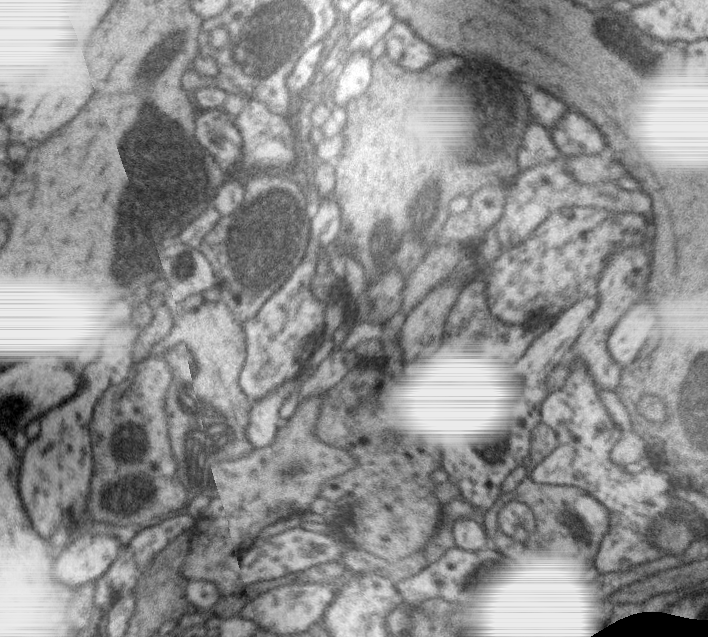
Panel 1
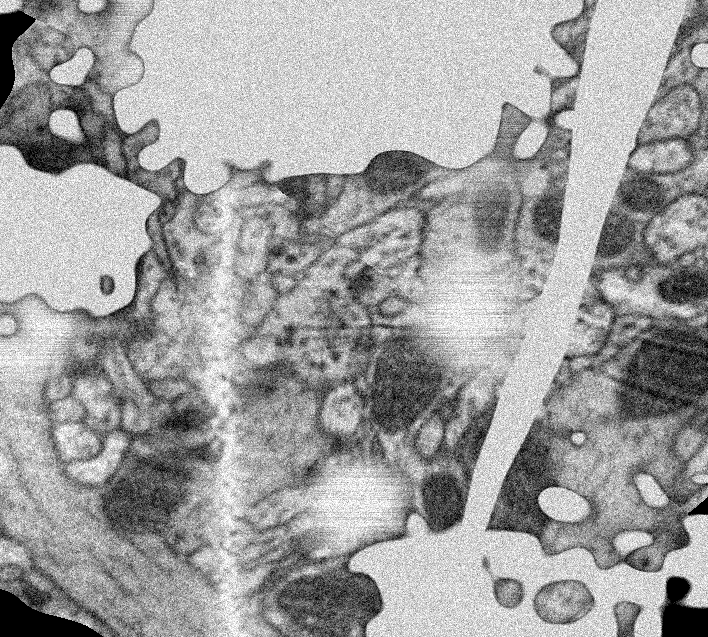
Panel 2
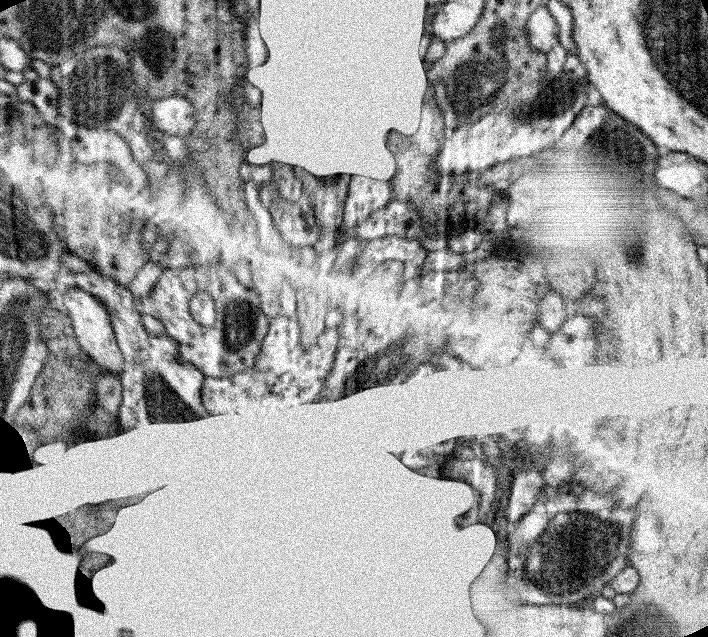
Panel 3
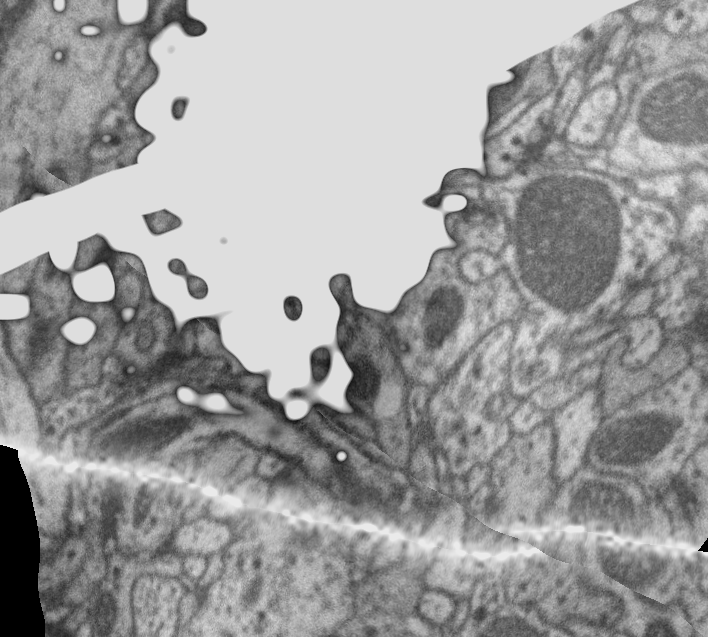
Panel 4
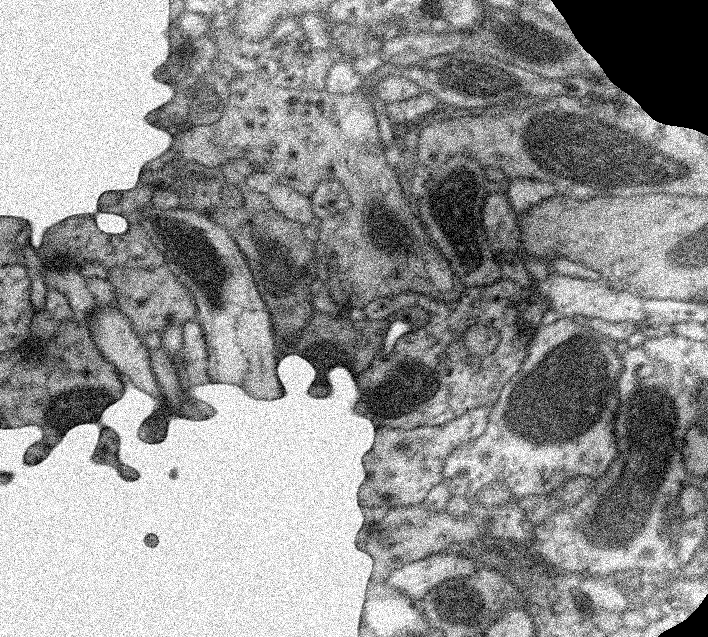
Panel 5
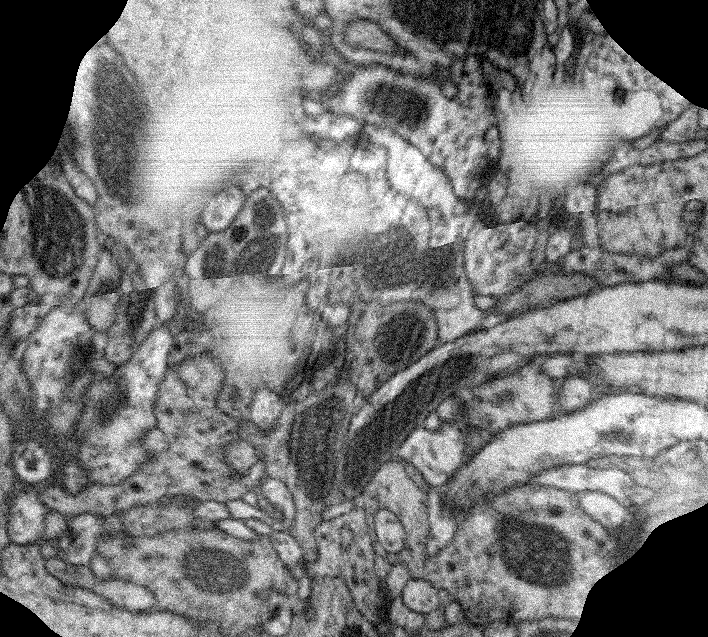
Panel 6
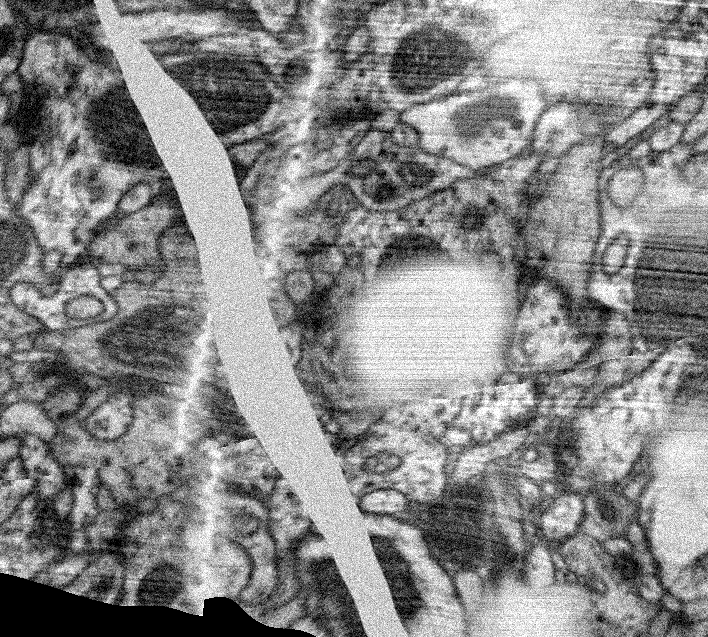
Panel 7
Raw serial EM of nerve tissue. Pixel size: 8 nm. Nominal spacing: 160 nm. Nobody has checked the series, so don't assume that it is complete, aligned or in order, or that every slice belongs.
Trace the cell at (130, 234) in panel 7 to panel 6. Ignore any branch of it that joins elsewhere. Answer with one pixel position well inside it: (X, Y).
(242, 455)

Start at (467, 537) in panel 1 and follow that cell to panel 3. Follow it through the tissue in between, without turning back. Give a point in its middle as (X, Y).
(172, 114)

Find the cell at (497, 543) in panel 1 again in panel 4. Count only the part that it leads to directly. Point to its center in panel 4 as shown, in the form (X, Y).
(522, 476)

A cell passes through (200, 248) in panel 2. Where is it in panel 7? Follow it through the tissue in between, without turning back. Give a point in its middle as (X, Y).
(505, 399)

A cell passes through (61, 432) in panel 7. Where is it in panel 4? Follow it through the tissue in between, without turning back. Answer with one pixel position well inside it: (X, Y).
(216, 470)

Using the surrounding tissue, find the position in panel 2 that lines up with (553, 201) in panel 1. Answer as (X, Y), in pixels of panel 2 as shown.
(143, 387)

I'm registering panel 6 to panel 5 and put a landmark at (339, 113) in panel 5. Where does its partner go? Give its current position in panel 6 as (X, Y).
(174, 388)

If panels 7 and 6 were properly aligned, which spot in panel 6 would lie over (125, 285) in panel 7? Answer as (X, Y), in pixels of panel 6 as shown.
(258, 474)

